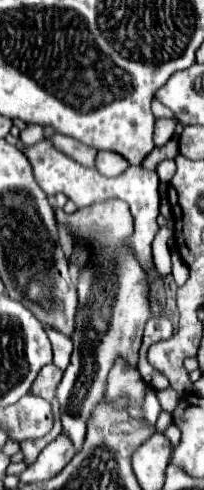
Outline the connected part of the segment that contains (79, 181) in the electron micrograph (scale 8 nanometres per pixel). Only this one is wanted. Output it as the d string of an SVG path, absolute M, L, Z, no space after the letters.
M44 139L36 145L30 145L26 151L26 157L30 159L32 167L34 167L34 175L40 183L40 187L48 193L48 195L56 195L56 193L64 193L70 201L76 203L76 207L88 207L88 205L94 205L98 201L106 201L106 199L122 199L130 205L130 211L132 211L132 217L134 217L134 235L130 239L126 239L124 245L128 245L140 265L146 269L148 273L148 283L150 283L150 299L152 299L152 239L154 235L158 233L158 223L156 223L156 217L158 217L158 203L160 203L160 195L158 195L158 175L154 171L146 171L142 167L132 167L132 169L126 169L122 175L118 177L104 177L100 175L96 169L90 169L90 167L84 167L80 163L76 163L74 159L70 159L68 155L60 153L50 139Z

